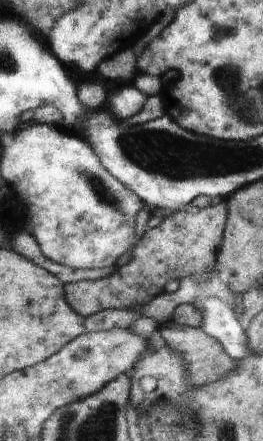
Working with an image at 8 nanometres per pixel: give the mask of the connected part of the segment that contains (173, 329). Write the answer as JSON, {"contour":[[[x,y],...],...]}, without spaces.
{"contour":[[[169,323],[161,327],[159,335],[172,350],[181,353],[193,383],[216,381],[234,367],[235,360],[220,348],[215,338],[204,334],[199,328]]]}

